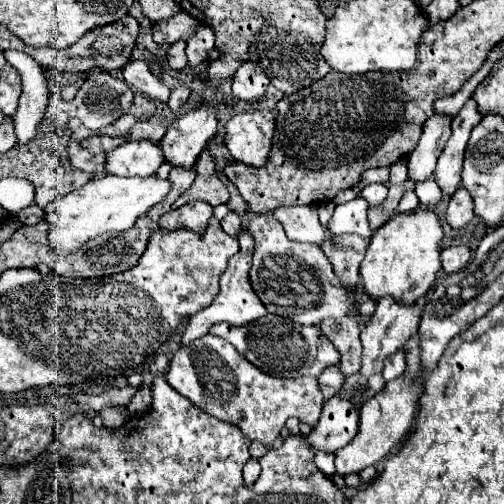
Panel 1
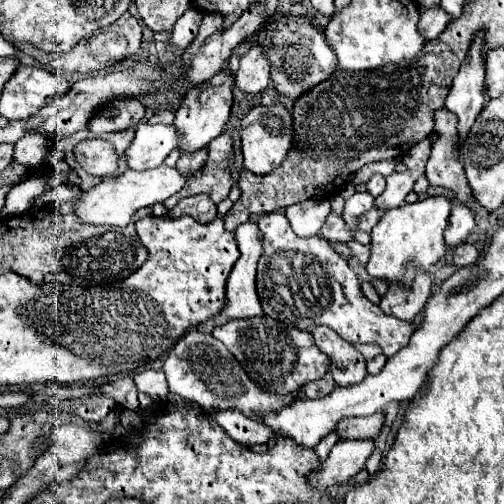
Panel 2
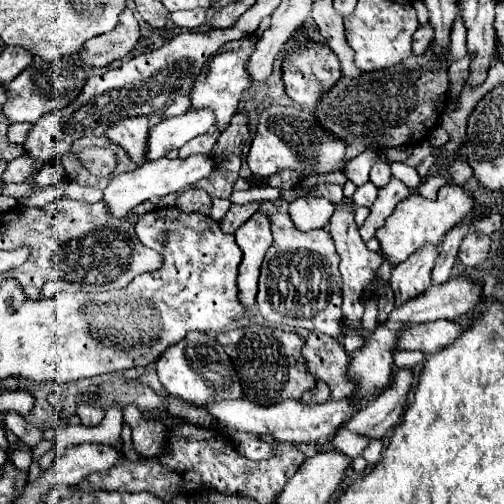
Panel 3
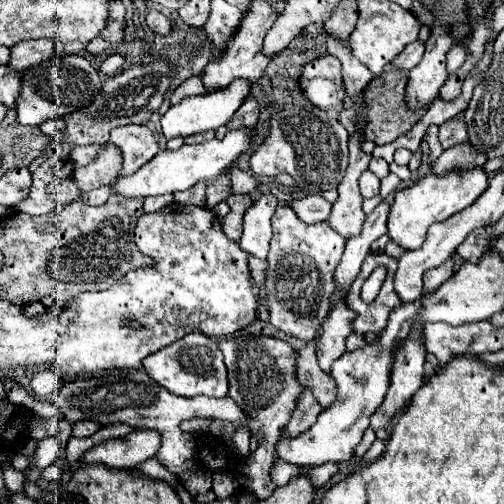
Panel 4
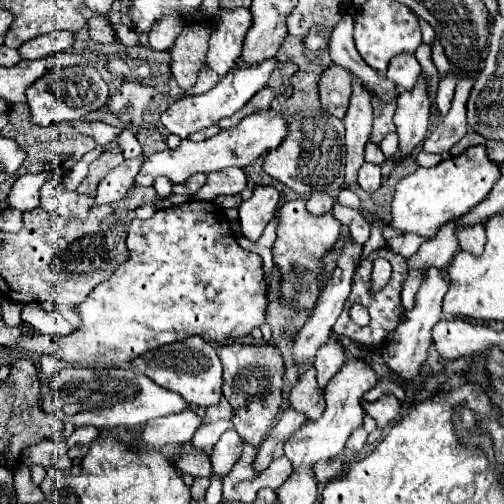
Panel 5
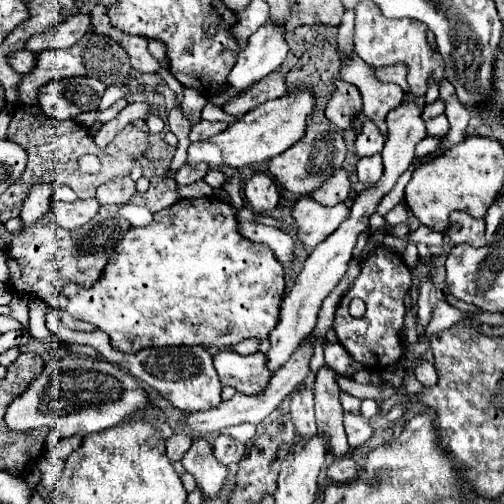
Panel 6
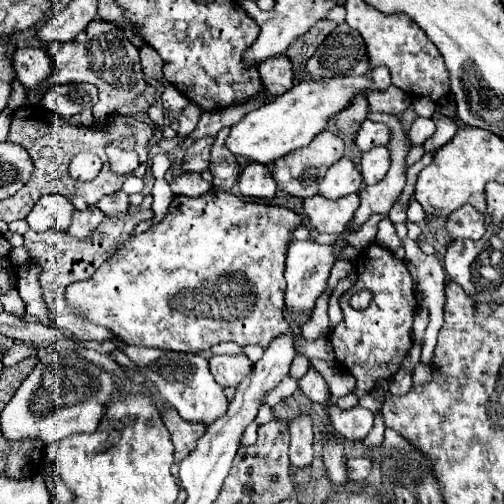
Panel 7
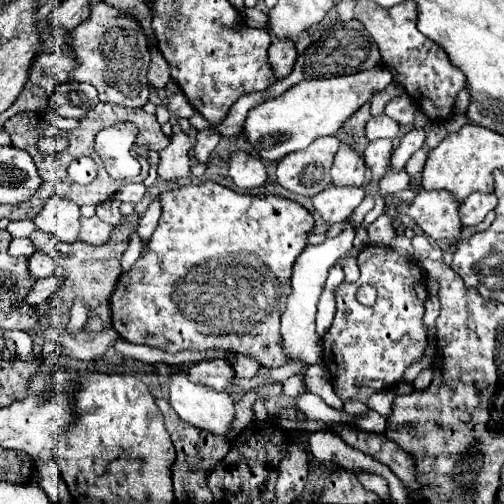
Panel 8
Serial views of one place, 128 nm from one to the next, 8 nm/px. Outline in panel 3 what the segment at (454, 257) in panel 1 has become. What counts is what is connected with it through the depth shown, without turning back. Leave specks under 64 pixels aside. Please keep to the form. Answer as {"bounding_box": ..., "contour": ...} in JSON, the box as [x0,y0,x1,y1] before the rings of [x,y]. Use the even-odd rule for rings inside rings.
{"bounding_box":[458,232,490,268],"contour":[[[470,232],[468,236],[464,236],[460,250],[458,250],[458,258],[464,266],[474,268],[478,264],[482,264],[488,258],[490,252],[490,236],[484,232]]]}

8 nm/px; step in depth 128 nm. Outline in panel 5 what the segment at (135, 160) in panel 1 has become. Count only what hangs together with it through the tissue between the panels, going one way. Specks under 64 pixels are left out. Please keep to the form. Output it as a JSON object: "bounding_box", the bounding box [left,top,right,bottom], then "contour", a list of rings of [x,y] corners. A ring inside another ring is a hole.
{"bounding_box":[162,58,276,138],"contour":[[[276,58],[264,60],[264,64],[256,64],[252,68],[234,68],[226,76],[218,80],[218,84],[200,96],[184,96],[170,104],[166,112],[162,112],[162,124],[168,128],[170,134],[176,134],[180,138],[188,138],[192,132],[198,132],[202,128],[208,128],[216,124],[220,118],[232,116],[236,110],[240,110],[260,88],[266,86],[270,72],[276,68]]]}

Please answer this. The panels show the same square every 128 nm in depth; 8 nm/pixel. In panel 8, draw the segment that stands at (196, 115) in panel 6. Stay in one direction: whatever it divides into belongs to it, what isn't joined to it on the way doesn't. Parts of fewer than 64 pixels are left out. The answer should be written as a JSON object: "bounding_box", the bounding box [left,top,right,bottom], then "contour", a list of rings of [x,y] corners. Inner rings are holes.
{"bounding_box":[158,132,190,182],"contour":[[[182,132],[172,138],[170,146],[160,152],[160,162],[158,162],[158,178],[164,182],[170,180],[180,180],[190,176],[190,142],[188,136]]]}

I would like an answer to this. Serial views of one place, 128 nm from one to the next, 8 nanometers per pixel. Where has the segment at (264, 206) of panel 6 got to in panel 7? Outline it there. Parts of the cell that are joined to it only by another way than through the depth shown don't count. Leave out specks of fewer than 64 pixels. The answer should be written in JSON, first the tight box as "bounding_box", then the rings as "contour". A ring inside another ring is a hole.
{"bounding_box":[238,162,276,198],"contour":[[[248,162],[238,176],[240,192],[252,198],[272,198],[276,194],[276,184],[266,166],[258,162]]]}

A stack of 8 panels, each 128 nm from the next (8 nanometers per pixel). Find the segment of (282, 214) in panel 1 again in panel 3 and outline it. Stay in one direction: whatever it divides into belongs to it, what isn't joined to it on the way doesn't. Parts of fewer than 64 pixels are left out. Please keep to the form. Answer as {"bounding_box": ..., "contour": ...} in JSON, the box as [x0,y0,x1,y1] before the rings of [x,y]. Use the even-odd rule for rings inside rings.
{"bounding_box":[288,198,334,230],"contour":[[[296,198],[288,204],[288,214],[298,230],[314,230],[328,226],[334,204],[326,198]]]}

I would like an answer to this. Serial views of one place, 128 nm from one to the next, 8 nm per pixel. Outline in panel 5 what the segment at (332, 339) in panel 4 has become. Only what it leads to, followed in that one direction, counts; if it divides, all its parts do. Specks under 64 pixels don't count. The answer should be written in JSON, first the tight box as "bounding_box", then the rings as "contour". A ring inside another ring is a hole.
{"bounding_box":[316,340,344,390],"contour":[[[328,340],[320,352],[316,352],[316,378],[318,378],[318,388],[324,390],[328,380],[332,380],[332,376],[336,376],[336,372],[340,370],[340,364],[344,364],[344,348],[336,342],[336,340]]]}

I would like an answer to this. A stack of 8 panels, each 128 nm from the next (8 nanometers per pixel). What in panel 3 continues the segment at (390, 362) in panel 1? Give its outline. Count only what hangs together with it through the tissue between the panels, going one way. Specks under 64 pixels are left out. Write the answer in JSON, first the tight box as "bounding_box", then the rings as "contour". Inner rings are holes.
{"bounding_box":[256,212,464,354],"contour":[[[286,212],[270,216],[274,242],[266,252],[260,270],[260,286],[256,306],[260,316],[276,328],[310,330],[328,336],[342,336],[342,292],[340,292],[340,256],[326,228],[300,232]],[[434,320],[406,328],[406,332],[402,332],[398,340],[398,348],[422,350],[424,354],[434,354],[444,350],[448,344],[452,344],[462,332],[464,328],[458,322]]]}

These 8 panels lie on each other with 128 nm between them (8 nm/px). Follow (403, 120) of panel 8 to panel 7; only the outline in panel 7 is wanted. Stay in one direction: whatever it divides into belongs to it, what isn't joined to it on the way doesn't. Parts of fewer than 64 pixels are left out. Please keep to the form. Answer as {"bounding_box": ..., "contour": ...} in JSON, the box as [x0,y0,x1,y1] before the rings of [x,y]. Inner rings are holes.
{"bounding_box":[366,86,410,116],"contour":[[[390,86],[384,92],[368,92],[366,98],[368,98],[370,110],[394,114],[394,116],[398,116],[400,112],[404,112],[410,106],[410,98],[396,86]]]}

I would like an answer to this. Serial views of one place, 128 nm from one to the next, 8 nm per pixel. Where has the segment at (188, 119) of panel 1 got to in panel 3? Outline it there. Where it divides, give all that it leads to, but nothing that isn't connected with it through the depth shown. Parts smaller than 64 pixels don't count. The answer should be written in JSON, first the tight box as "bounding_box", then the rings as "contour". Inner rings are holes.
{"bounding_box":[190,34,256,130],"contour":[[[248,34],[248,38],[242,38],[242,40],[236,40],[236,42],[228,42],[222,52],[218,52],[216,56],[212,56],[204,68],[204,72],[198,76],[192,92],[190,92],[190,98],[192,98],[192,108],[212,108],[216,112],[216,130],[224,130],[230,122],[230,118],[236,114],[236,108],[238,108],[238,102],[242,98],[242,92],[250,88],[252,84],[252,76],[248,76],[248,60],[250,60],[250,54],[254,52],[256,48],[256,34]]]}

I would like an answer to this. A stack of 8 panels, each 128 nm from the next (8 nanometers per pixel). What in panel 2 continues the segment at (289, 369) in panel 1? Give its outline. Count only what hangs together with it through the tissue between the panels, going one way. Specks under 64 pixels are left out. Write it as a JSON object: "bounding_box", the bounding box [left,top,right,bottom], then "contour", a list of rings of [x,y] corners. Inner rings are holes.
{"bounding_box":[212,316,328,396],"contour":[[[270,316],[230,320],[228,324],[214,328],[212,336],[218,338],[226,348],[230,348],[234,358],[246,368],[246,374],[260,388],[276,396],[292,394],[304,384],[320,380],[320,376],[324,376],[328,370],[328,356],[316,348],[310,332],[280,324]]]}

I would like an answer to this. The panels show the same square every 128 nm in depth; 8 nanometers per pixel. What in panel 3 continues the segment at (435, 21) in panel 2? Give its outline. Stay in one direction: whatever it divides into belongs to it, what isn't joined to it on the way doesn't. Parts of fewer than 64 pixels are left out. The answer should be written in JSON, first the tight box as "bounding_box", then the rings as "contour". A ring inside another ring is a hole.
{"bounding_box":[412,24,432,56],"contour":[[[428,24],[426,26],[420,26],[416,30],[416,34],[412,36],[412,54],[422,56],[428,50],[430,42],[432,42],[432,28]]]}

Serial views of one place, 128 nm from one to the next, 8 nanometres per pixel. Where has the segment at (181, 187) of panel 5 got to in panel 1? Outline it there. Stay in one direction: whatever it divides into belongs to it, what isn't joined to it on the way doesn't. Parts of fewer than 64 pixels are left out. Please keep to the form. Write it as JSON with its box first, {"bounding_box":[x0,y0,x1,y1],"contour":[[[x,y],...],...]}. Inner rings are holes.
{"bounding_box":[158,200,212,232],"contour":[[[196,200],[184,208],[170,210],[164,214],[158,224],[164,230],[176,230],[176,228],[188,228],[194,232],[204,232],[208,220],[212,216],[212,206],[204,204],[204,200]]]}

